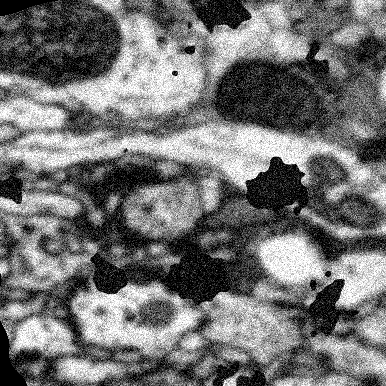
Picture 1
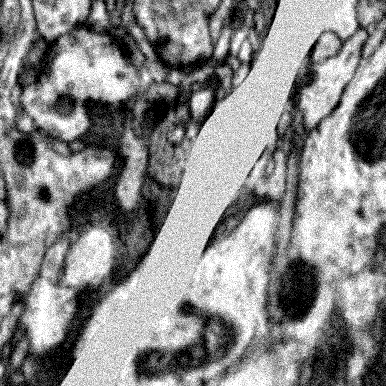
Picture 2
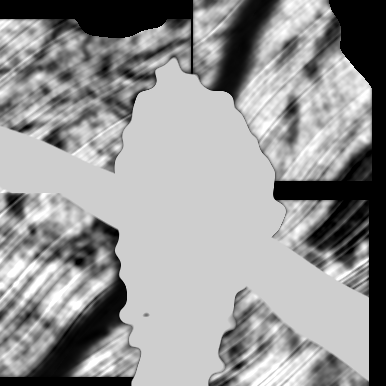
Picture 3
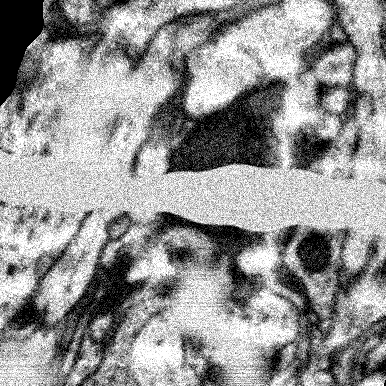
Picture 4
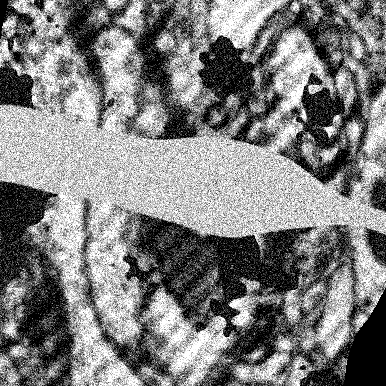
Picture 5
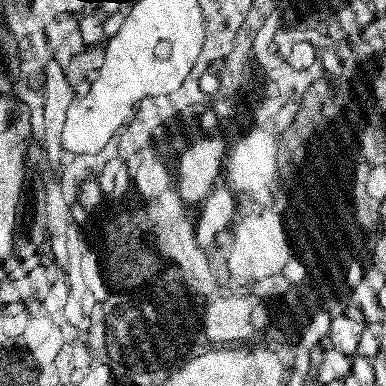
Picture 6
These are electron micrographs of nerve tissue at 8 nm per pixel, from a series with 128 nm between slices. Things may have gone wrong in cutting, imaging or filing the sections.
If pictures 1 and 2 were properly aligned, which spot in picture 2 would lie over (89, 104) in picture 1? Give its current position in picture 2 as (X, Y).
(319, 126)

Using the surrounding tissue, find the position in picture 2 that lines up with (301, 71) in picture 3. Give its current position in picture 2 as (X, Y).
(209, 360)

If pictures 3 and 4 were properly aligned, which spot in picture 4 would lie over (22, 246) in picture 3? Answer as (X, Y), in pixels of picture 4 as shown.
(189, 366)

